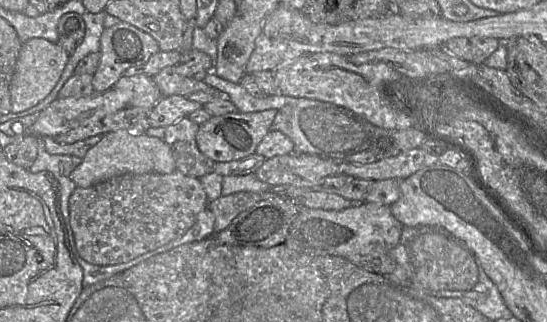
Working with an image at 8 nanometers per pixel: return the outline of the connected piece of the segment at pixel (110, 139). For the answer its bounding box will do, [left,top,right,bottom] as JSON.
[70,129,176,188]

